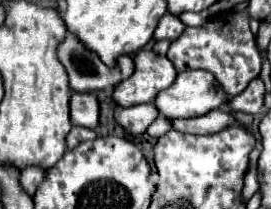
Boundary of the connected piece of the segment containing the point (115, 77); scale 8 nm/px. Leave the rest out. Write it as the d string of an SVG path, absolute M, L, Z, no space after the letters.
M67 32L67 38L59 46L59 60L69 74L69 84L73 90L95 92L115 88L119 82L133 74L135 66L131 56L127 56L127 60L119 60L115 68L107 68L93 54L95 52L87 52L87 48L83 48L83 44L79 44L79 40Z

